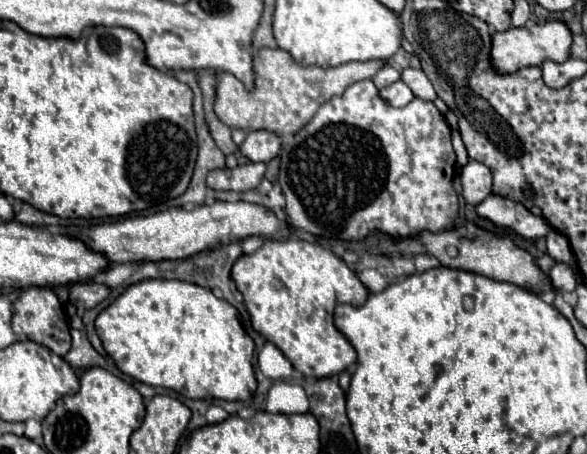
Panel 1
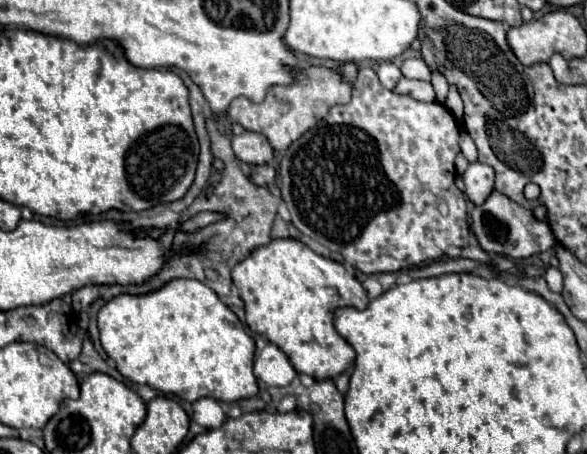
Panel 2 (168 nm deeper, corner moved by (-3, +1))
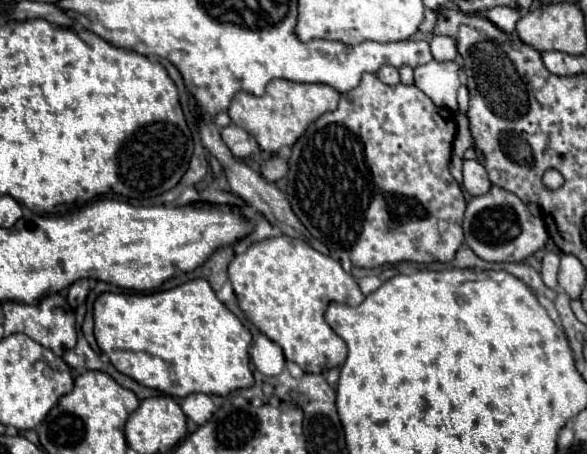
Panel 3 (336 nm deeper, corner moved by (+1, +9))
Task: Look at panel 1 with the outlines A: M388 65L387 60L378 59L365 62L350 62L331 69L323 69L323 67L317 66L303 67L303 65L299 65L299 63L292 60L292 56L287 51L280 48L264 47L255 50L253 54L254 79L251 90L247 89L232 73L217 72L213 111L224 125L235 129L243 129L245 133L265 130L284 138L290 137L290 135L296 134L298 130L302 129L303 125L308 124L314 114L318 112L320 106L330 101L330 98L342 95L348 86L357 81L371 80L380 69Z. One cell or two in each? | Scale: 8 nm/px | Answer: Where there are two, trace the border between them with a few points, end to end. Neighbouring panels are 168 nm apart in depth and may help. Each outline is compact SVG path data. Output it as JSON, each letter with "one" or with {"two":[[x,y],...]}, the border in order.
{"A":"one"}

